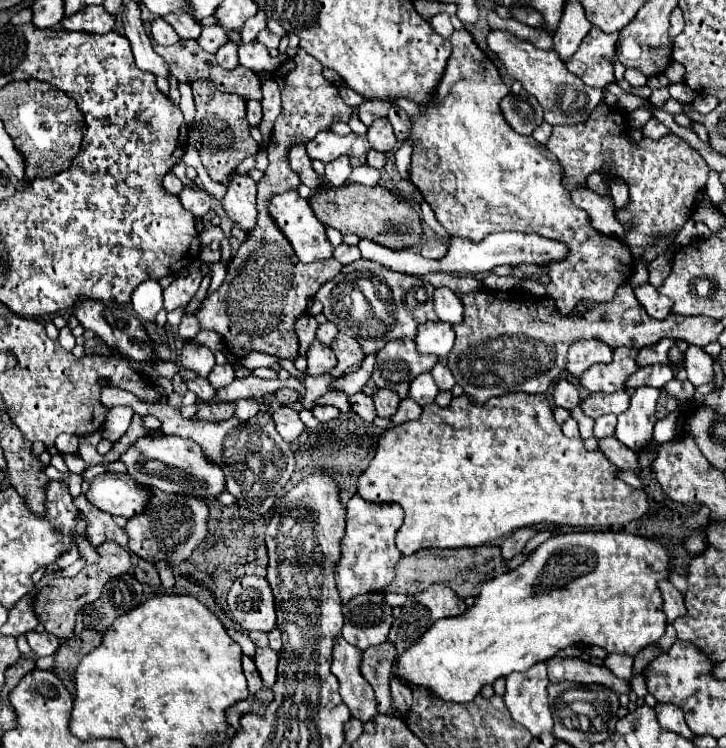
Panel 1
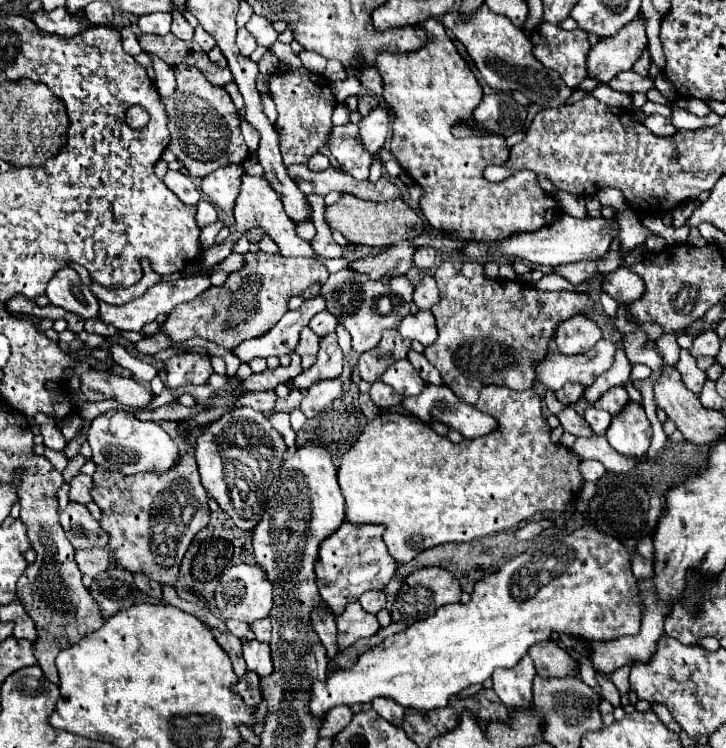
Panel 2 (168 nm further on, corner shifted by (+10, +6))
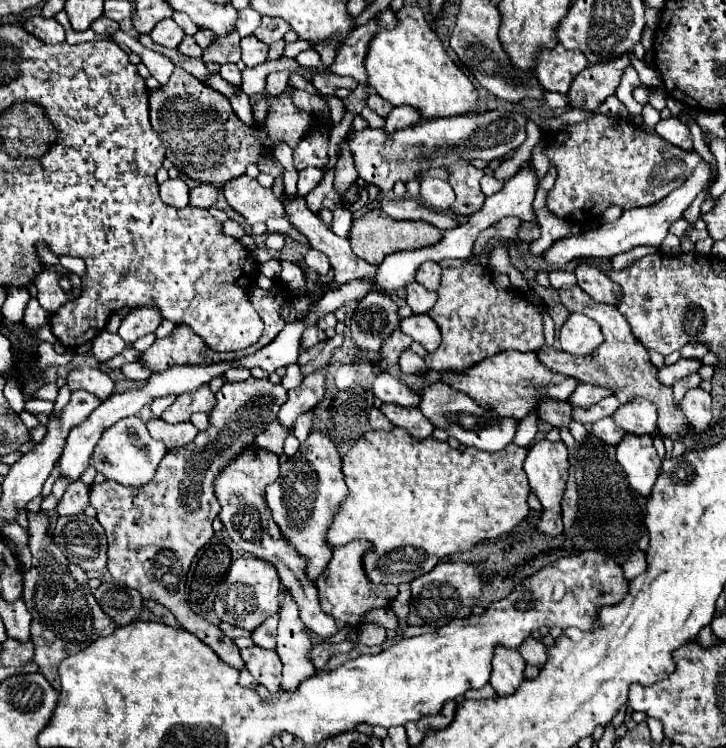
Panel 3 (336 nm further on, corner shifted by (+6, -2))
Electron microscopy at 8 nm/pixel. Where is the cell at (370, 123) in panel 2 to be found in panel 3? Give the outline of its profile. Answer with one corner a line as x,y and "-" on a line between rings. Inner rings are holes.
398,106
392,108
392,112
386,116
386,124
384,124
384,132
392,134
400,128
408,128
412,124
416,124
420,120
420,114
416,114
416,110
412,110
412,106

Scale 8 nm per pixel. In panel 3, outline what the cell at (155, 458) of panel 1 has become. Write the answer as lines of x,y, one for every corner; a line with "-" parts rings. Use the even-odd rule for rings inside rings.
126,416
104,430
100,442
94,448
94,454
90,456
90,464
106,478
116,480
124,486
144,486
154,478
154,470
158,468
164,452
166,444
162,440
154,440
148,434
146,424
138,416

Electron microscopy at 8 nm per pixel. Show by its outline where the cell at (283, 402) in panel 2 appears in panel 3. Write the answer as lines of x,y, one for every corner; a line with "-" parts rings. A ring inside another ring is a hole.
272,420
262,434
256,436
256,444
264,450
270,450
278,456
284,454
284,440
286,436
292,434
292,428
286,428
280,424
280,420

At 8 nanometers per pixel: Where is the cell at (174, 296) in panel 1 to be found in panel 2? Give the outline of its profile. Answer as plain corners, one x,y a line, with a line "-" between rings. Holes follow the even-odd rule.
194,276
194,278
184,278
184,280
178,280
178,282
158,282
154,284
152,288
148,288
140,298
134,298
122,306
110,306
110,304
104,304
100,302
100,314
98,318
104,322
104,324
112,324
120,330
136,330
140,332
144,324
148,322
154,322
158,314
170,314
170,310
182,302
190,302
194,300
198,294
202,294
204,290
208,290
212,284
210,284
210,278
208,276

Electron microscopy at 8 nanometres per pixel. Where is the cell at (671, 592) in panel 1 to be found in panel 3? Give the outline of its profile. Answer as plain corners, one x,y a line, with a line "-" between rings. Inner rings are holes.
640,550
634,552
634,554
622,564
622,568
624,568
626,578
636,578
636,576
644,574
644,570
646,570
646,554
640,552

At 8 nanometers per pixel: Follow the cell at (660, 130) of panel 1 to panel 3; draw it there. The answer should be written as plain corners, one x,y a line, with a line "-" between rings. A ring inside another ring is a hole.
668,118
668,120
660,120
656,124
656,132
672,142
674,146
680,146
684,150
692,150
692,136
690,136
690,130
686,124
682,124
678,118

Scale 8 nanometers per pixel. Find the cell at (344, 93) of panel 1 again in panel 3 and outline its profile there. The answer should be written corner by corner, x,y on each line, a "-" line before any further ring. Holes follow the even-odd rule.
346,111
344,117
340,124
333,126
330,133
330,146
328,147
328,154
330,156
329,163
326,167
322,169
323,173
331,170
336,162
336,148
339,143
341,143
351,130
351,123
354,119
354,114
350,111

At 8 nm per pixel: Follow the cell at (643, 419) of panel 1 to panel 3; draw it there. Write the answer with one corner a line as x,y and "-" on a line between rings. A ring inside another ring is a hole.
624,434
624,438
616,446
616,460
624,468
630,486
638,494
648,496
652,492
652,486
658,476
658,468
662,464
654,450
652,436

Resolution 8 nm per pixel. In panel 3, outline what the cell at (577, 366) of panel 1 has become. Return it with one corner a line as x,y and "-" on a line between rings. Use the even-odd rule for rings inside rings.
570,314
570,318
564,322
560,330
562,350
574,356
588,356
602,342
604,342
604,336
600,332
600,326
584,314

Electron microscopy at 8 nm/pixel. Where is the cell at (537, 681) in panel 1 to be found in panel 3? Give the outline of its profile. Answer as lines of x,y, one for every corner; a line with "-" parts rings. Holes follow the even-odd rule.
496,648
490,684
494,686
500,698
506,698
520,688
520,684
526,680
524,668
526,668
526,662
524,658
520,658
520,652
514,652
508,648

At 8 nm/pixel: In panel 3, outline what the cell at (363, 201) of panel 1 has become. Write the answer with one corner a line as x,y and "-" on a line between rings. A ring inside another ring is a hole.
368,210
366,214
352,220
348,240
350,240
352,250
362,260
378,266
384,260
386,254
392,254
396,250
414,250
414,248
420,248
420,246
436,244
440,240
440,234
442,232
428,222
422,222
422,220
402,220
402,222
398,222
398,220
388,218
382,210

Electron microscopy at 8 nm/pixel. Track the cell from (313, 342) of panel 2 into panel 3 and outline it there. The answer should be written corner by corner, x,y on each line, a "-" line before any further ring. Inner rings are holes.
314,326
312,330
308,330
308,332
304,332
304,334
302,334
302,350
304,350
304,352
308,352
308,350
310,350
310,348
314,348
316,344
320,344
324,338
326,338
326,334
324,334
320,328
316,328
316,326

